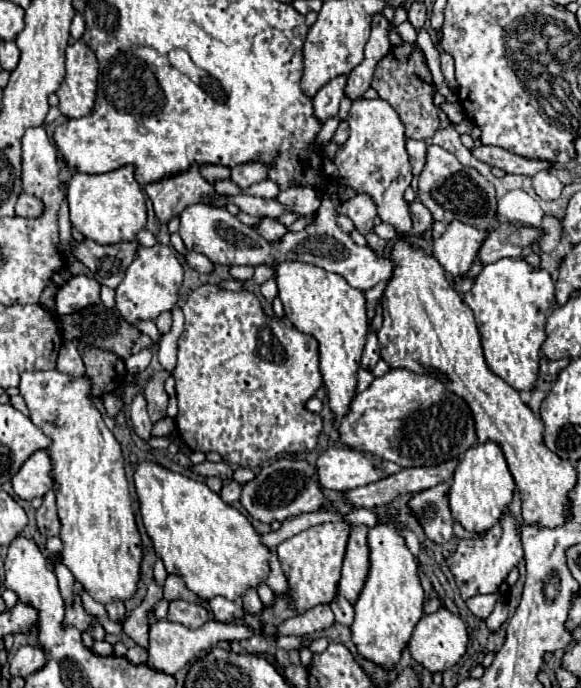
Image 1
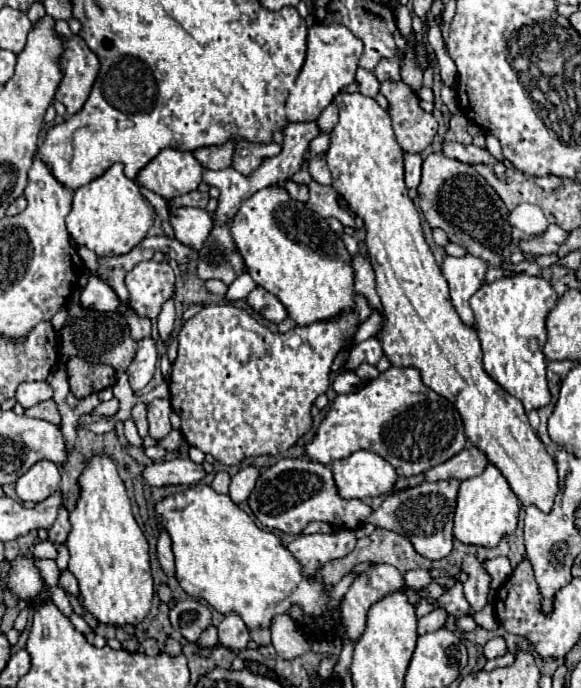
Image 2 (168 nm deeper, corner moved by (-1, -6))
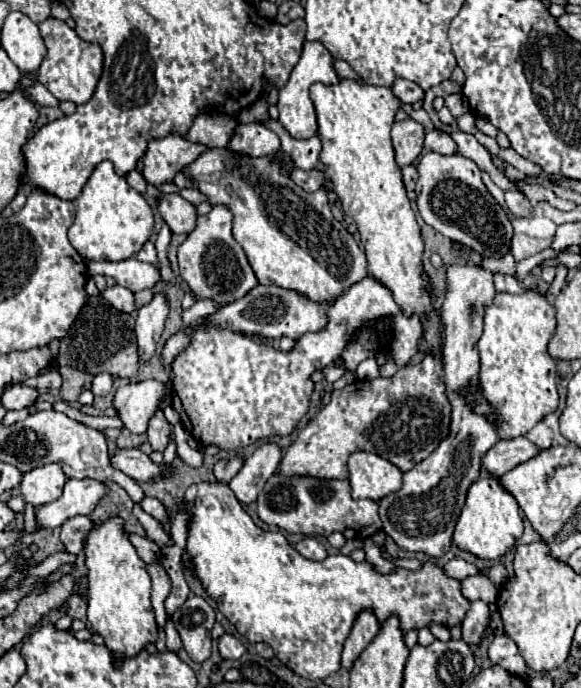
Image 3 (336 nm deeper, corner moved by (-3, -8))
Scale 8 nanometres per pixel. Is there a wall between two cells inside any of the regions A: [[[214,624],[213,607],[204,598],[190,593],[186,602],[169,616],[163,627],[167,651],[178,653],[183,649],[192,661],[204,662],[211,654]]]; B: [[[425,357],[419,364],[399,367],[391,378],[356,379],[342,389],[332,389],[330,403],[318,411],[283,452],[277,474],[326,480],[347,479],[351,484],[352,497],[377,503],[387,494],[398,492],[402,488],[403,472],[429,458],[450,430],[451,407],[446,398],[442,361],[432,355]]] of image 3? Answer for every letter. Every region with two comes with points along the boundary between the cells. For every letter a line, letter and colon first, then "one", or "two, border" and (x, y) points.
A: two, border (168, 619), (173, 623), (183, 648)
B: two, border (402, 472), (385, 457), (371, 451), (359, 450), (348, 457), (347, 479)

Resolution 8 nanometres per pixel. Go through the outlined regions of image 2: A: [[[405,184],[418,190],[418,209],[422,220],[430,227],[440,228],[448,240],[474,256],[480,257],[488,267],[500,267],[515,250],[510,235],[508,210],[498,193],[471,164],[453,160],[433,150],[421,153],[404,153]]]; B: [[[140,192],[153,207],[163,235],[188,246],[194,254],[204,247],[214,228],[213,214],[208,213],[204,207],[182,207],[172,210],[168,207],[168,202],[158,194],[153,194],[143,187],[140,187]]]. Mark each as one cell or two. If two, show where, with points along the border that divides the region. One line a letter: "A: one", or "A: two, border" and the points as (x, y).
A: two, border (424, 154), (421, 171), (417, 188)
B: two, border (171, 209), (169, 211), (169, 222), (175, 238)

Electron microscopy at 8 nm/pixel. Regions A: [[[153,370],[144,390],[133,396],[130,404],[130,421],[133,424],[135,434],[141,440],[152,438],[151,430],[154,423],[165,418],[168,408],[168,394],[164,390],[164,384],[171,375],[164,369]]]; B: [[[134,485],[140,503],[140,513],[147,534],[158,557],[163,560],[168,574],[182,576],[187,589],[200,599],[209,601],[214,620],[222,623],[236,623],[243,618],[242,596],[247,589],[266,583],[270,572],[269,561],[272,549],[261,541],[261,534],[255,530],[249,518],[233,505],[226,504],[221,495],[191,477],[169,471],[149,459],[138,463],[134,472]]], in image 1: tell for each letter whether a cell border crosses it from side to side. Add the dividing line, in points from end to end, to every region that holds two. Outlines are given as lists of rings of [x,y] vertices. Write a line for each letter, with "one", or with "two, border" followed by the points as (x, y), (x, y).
A: two, border (141, 392), (146, 401), (149, 419), (153, 423)
B: two, border (208, 600), (215, 595), (222, 595), (233, 601), (240, 602)

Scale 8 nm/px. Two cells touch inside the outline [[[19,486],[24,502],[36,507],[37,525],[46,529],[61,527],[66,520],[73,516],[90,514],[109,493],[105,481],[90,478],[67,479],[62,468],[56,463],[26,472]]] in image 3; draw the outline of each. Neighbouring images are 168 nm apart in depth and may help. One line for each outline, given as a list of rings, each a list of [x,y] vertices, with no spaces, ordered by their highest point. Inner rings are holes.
[[[52,463],[26,472],[19,486],[24,502],[40,507],[58,500],[66,481],[62,468]]]
[[[67,479],[58,500],[36,507],[36,523],[42,528],[61,527],[66,520],[78,515],[88,515],[109,493],[105,481]]]

